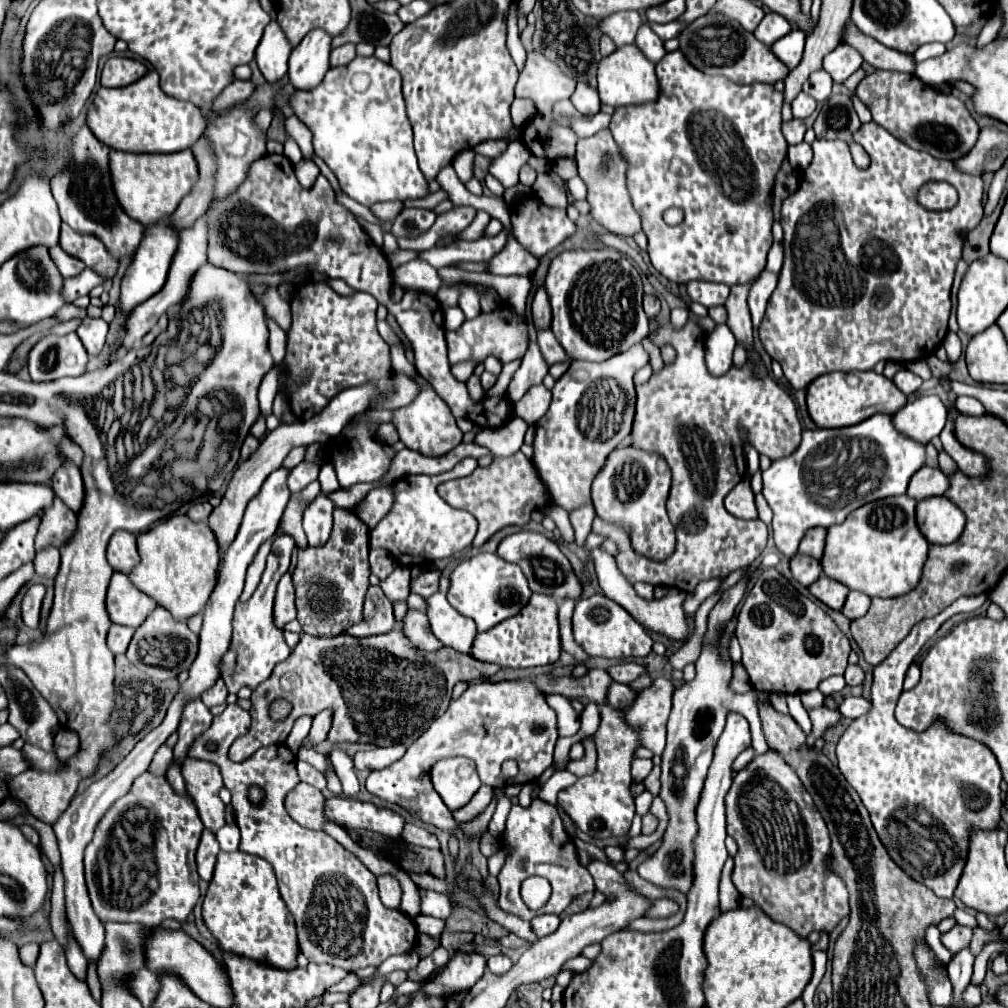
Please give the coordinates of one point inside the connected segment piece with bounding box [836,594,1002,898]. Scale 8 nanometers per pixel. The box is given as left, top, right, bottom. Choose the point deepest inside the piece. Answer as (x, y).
(920, 788)

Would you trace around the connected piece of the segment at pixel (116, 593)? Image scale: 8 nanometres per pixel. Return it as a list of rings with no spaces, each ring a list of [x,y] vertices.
[[[114,572],[106,596],[106,610],[114,624],[138,628],[156,606],[158,604],[140,592],[126,574]]]

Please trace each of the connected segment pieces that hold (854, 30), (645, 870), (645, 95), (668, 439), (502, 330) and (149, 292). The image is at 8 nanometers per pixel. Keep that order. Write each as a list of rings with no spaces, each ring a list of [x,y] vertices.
[[[852,20],[848,22],[848,26],[844,30],[844,36],[846,36],[846,42],[850,46],[854,46],[864,56],[864,60],[868,64],[872,64],[874,68],[914,74],[914,70],[916,70],[914,56],[906,56],[902,52],[894,52],[894,50],[886,48],[884,44],[878,44],[874,38],[862,34]]]
[[[736,618],[730,620],[730,624],[724,628],[716,644],[702,648],[700,658],[696,660],[696,678],[692,682],[684,682],[680,688],[674,690],[674,706],[668,720],[668,742],[662,754],[662,776],[660,776],[662,788],[658,794],[666,804],[668,826],[664,830],[660,846],[652,852],[652,856],[648,856],[638,866],[638,874],[644,880],[664,890],[672,888],[682,894],[688,894],[694,884],[694,838],[698,834],[696,806],[698,806],[698,796],[702,792],[702,784],[706,780],[706,772],[712,762],[714,744],[718,742],[726,722],[726,712],[734,710],[748,718],[752,730],[752,746],[756,754],[768,750],[766,738],[762,734],[762,724],[758,718],[756,696],[752,692],[736,694],[728,688],[728,682],[732,678],[728,640],[734,628],[736,628]]]
[[[630,44],[626,48],[618,48],[608,58],[600,62],[598,68],[598,92],[602,104],[610,106],[628,106],[628,104],[646,104],[658,98],[658,78],[654,72],[654,64],[642,56],[640,48]]]
[[[688,320],[682,330],[675,330],[671,322],[660,323],[658,329],[649,336],[657,346],[670,344],[674,347],[676,358],[660,372],[654,372],[646,384],[636,386],[636,414],[630,434],[630,446],[644,452],[658,452],[662,458],[666,458],[672,470],[672,488],[676,492],[676,502],[668,502],[668,516],[676,528],[676,552],[662,562],[648,560],[630,548],[630,542],[626,542],[626,532],[622,532],[620,526],[610,524],[598,516],[593,520],[592,532],[612,540],[618,546],[614,560],[630,584],[646,582],[652,586],[672,586],[682,592],[692,592],[702,580],[728,576],[736,568],[752,564],[766,546],[768,528],[762,520],[740,520],[724,508],[726,494],[746,474],[742,458],[742,430],[746,434],[746,442],[752,444],[760,454],[768,456],[770,460],[778,460],[790,456],[794,448],[800,446],[802,424],[798,420],[796,404],[792,402],[792,398],[774,382],[774,378],[756,376],[756,366],[752,360],[748,360],[740,368],[732,366],[722,376],[712,376],[704,362],[704,332],[692,320]]]
[[[498,306],[490,314],[480,314],[474,320],[466,320],[458,330],[448,332],[448,360],[452,364],[462,360],[476,360],[484,362],[484,358],[494,352],[504,364],[524,356],[528,348],[528,326],[520,322],[518,314],[512,306]]]
[[[152,224],[146,228],[146,240],[142,240],[142,244],[138,246],[138,252],[136,252],[132,264],[122,278],[122,292],[120,292],[120,304],[118,306],[124,314],[124,322],[126,322],[128,314],[138,304],[142,304],[150,296],[154,296],[164,286],[166,274],[170,268],[170,260],[176,252],[176,246],[178,246],[178,232],[174,232],[174,228],[166,228],[166,224]]]

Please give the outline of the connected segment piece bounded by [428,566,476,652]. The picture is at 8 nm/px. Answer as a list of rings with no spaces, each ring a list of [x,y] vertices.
[[[452,566],[442,570],[442,580],[440,580],[440,590],[428,598],[430,608],[428,608],[428,618],[432,632],[438,636],[438,640],[454,648],[458,652],[470,652],[472,642],[476,638],[476,622],[468,616],[462,616],[446,598],[450,590],[450,574]]]

